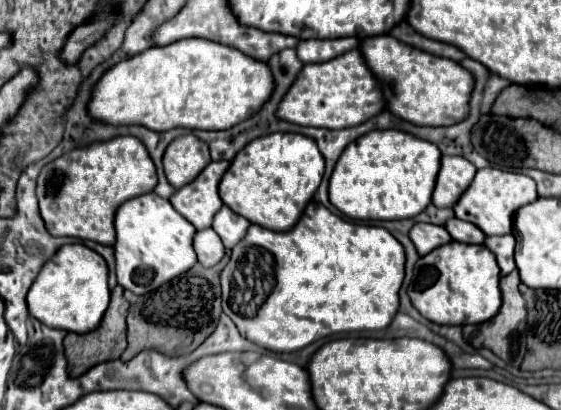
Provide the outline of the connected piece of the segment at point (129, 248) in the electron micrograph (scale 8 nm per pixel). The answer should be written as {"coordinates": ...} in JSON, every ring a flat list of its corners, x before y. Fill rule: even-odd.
{"coordinates":[[157,193,139,195,131,201,125,201,117,209,115,217,115,273,117,283,135,295,149,293,159,285,171,281,173,277,185,273,197,263,193,251,195,227,173,209,173,205,159,197]]}

